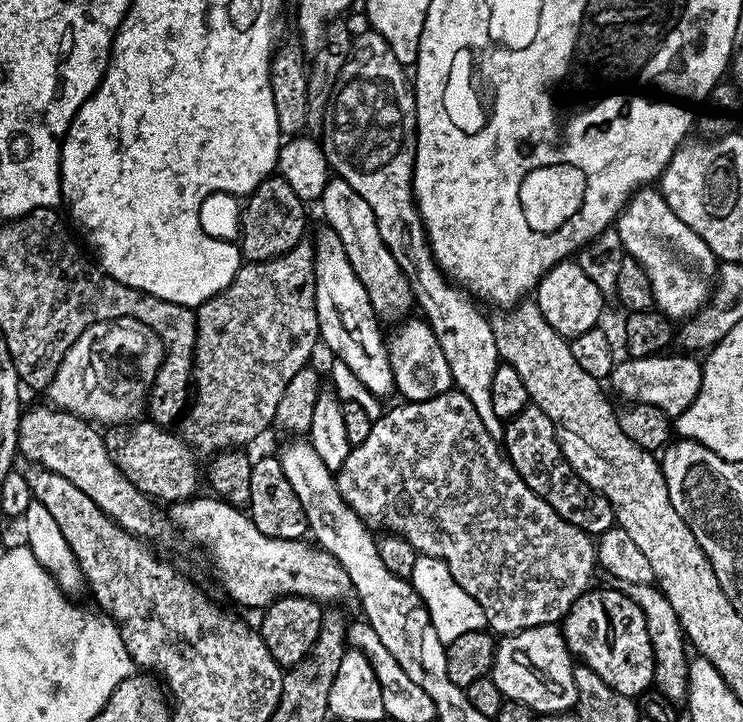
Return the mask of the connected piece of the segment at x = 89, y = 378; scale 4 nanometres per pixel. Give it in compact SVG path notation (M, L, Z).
M134 318L94 322L66 350L48 385L51 407L72 412L97 425L120 426L135 421L145 411L148 392L156 381L163 357L162 342L150 326Z

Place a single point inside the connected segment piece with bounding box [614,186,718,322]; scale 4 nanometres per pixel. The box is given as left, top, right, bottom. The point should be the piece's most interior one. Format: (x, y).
(680, 267)

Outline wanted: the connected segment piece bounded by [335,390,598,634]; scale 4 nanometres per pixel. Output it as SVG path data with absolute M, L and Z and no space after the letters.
M449 390L429 400L400 402L397 408L382 413L380 417L376 416L365 440L356 447L349 447L346 462L342 462L335 477L338 494L342 494L344 501L359 514L365 524L373 529L384 528L380 530L401 536L406 542L410 542L410 546L414 546L419 555L433 556L446 562L454 582L458 582L458 586L462 586L462 590L466 590L466 594L470 594L470 598L474 598L478 606L482 606L485 625L493 633L511 634L547 624L559 625L574 606L576 599L589 591L591 584L588 583L592 580L592 571L597 571L598 568L593 537L578 526L566 522L566 518L559 516L541 496L534 494L534 490L526 486L526 482L522 482L514 466L505 457L497 437L484 429L482 418L478 418L478 410L474 410L474 402L470 402L466 394Z

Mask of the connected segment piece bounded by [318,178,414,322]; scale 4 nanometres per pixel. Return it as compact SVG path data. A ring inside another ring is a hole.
M339 178L329 179L325 189L322 190L318 207L324 211L323 223L332 228L334 234L338 234L339 240L342 241L342 247L346 249L346 258L350 258L350 266L354 266L358 282L362 282L366 294L370 294L370 302L377 317L384 322L403 321L411 313L408 311L413 311L414 308L412 291L398 262L394 262L394 254L386 250L382 234L378 234L378 222L374 222L374 210L370 210L370 205L364 201L362 194L358 194L358 190L354 190L354 186L350 186L350 182Z

